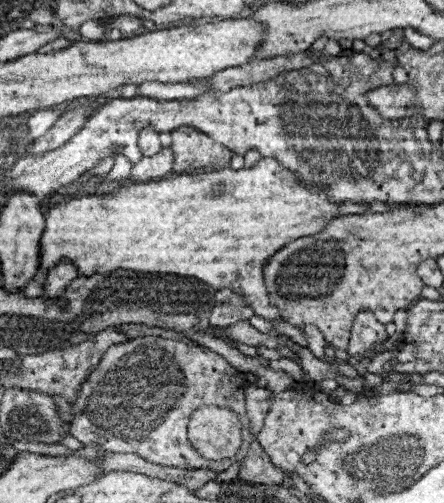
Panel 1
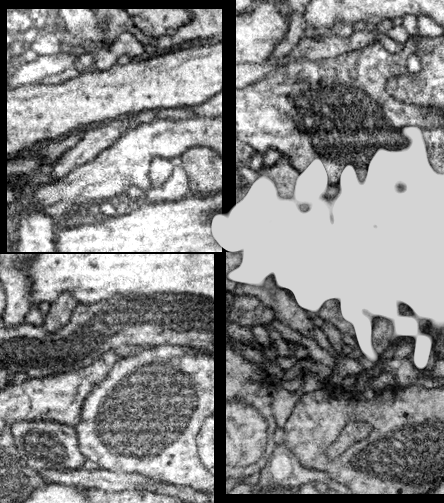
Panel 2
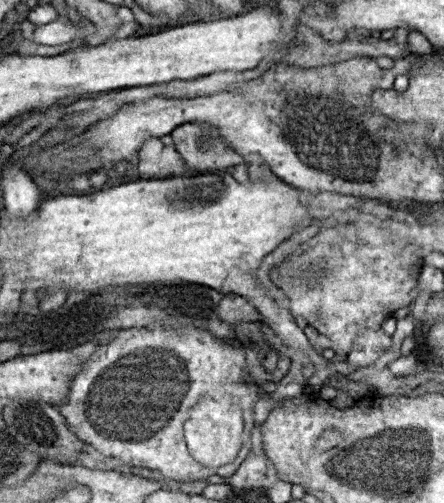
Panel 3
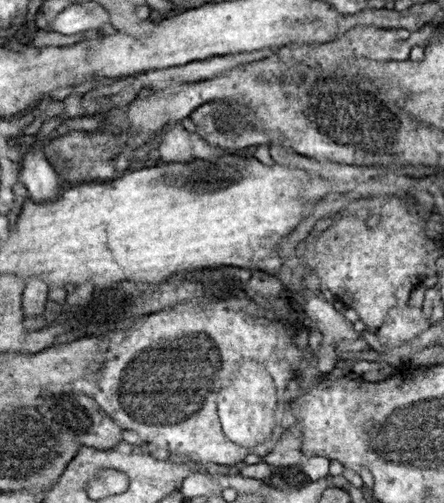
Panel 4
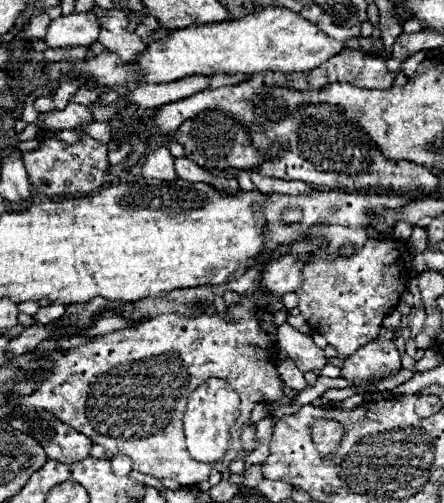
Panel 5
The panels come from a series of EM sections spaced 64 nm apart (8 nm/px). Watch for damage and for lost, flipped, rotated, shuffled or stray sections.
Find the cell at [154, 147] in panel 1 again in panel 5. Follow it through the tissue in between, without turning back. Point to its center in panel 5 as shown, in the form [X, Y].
[160, 165]

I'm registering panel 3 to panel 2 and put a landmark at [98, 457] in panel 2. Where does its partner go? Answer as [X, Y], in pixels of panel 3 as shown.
[86, 437]

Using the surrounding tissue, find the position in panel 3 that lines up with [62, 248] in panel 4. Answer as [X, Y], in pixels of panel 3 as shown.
[36, 259]

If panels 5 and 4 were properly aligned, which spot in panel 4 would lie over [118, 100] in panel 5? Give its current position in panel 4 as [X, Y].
[135, 85]

